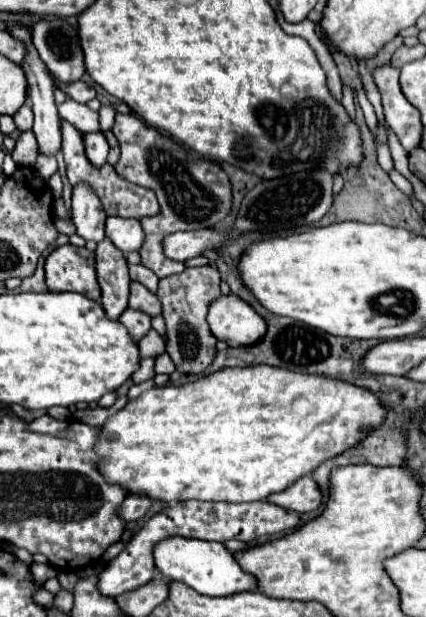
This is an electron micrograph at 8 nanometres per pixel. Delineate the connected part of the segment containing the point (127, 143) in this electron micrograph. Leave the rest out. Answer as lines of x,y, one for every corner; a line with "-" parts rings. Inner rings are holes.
116,113
116,123
112,127
120,143
120,161
116,163
116,173
130,183
154,189
160,213
142,219
146,241
140,249
142,265
152,269
158,277
168,277
186,269
184,263
172,261
164,255
164,235
190,229
206,229
220,223
232,209
232,185
226,171
208,159
196,157
172,137
158,133
156,129
144,125
144,135
140,135
140,123
134,115

